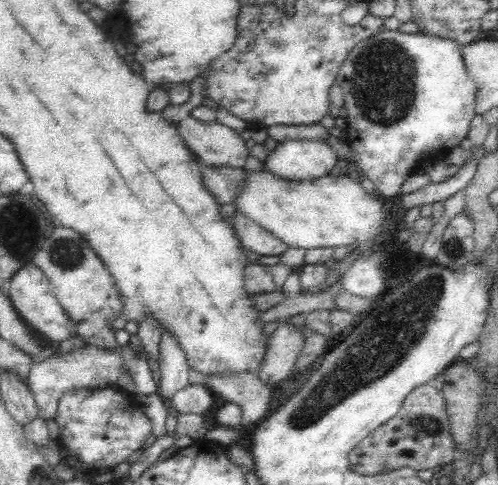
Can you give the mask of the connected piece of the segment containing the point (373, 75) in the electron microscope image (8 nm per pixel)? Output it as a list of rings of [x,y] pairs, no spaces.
[[[386,29],[383,32],[378,31],[374,36],[370,36],[370,38],[358,42],[358,44],[350,50],[350,54],[348,54],[342,64],[342,68],[340,68],[336,82],[338,82],[338,85],[343,90],[345,109],[348,111],[347,135],[344,138],[346,138],[346,143],[351,148],[351,158],[356,162],[360,171],[362,171],[362,176],[372,182],[372,185],[376,186],[379,194],[382,197],[390,199],[400,194],[403,183],[410,176],[410,170],[418,169],[417,167],[423,166],[423,164],[430,159],[443,160],[451,148],[459,146],[460,142],[462,142],[464,138],[467,138],[470,122],[472,122],[472,118],[476,116],[475,110],[478,89],[466,71],[461,48],[456,45],[454,40],[450,39],[440,39],[439,37],[425,33],[420,34],[420,32],[416,34],[403,34],[398,31],[398,29]]]

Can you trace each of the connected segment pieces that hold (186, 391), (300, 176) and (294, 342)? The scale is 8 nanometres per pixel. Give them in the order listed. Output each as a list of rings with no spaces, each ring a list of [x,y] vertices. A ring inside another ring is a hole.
[[[189,384],[177,390],[170,398],[169,404],[178,413],[202,415],[213,404],[209,387],[200,384]]]
[[[286,139],[269,152],[264,164],[281,180],[306,182],[328,175],[337,160],[334,150],[324,141]]]
[[[282,323],[267,338],[265,353],[257,366],[258,380],[275,385],[287,378],[302,350],[301,329],[294,324]]]

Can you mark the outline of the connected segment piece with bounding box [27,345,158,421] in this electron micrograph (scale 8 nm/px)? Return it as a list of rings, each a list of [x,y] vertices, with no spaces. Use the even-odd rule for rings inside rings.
[[[86,345],[75,350],[66,349],[62,354],[55,354],[42,362],[32,363],[27,376],[27,385],[37,404],[37,416],[54,419],[59,398],[77,388],[93,389],[94,387],[116,386],[116,380],[123,370],[128,371],[135,384],[135,392],[150,396],[158,392],[158,383],[154,381],[148,357],[135,353],[128,345],[118,346],[118,350],[104,350],[97,346]]]

